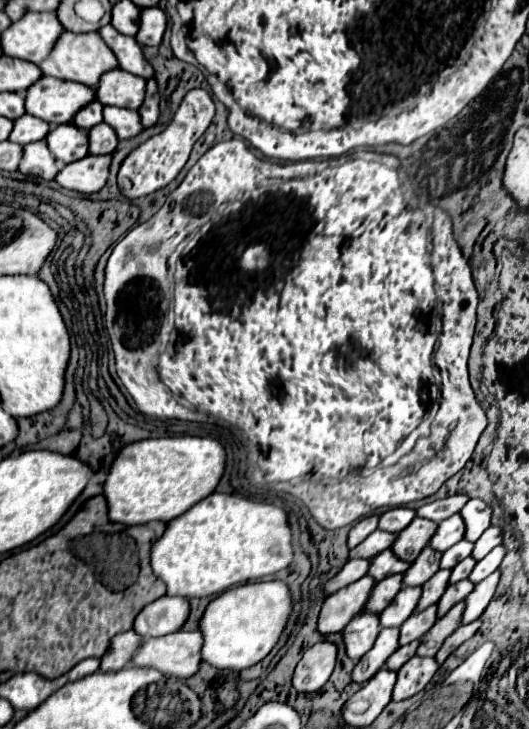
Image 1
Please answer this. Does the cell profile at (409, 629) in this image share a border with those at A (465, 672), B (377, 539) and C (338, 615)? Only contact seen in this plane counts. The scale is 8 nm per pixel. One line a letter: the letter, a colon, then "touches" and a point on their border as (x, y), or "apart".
A: apart
B: apart
C: apart

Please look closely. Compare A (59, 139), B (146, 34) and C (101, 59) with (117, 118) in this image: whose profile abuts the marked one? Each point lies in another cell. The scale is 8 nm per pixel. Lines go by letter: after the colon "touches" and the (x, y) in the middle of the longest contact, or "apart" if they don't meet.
A: apart
B: apart
C: apart

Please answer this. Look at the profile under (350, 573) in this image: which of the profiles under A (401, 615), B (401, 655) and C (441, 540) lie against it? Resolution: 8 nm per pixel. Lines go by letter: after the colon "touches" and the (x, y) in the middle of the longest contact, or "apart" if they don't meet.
A: apart
B: apart
C: apart

